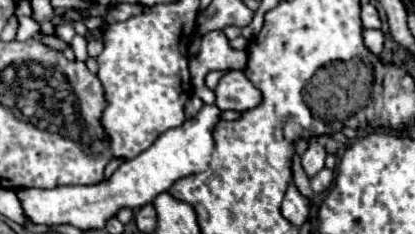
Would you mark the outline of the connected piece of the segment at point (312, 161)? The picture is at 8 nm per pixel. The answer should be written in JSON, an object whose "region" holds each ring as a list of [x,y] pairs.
{"region":[[[310,139],[310,147],[308,151],[302,155],[302,167],[306,171],[308,177],[314,177],[322,167],[324,167],[324,159],[326,159],[326,151],[324,147],[318,143],[318,139]]]}

